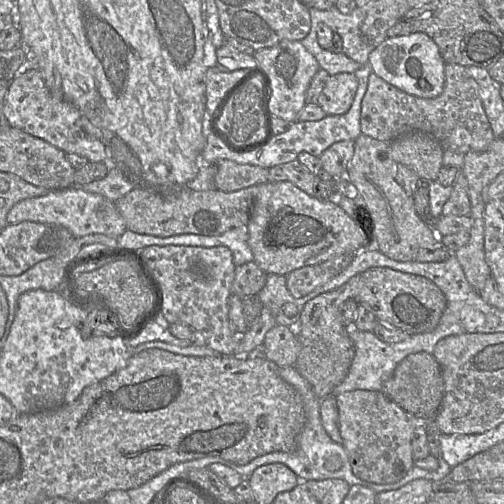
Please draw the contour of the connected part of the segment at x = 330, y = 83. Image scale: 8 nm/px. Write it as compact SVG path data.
M354 73L330 75L318 97L318 105L327 115L343 115L350 109L357 87Z

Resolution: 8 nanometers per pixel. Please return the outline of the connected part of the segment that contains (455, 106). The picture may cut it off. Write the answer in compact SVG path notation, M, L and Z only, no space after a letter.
M445 64L444 88L434 98L408 94L372 72L361 102L360 129L364 135L388 143L408 132L426 132L435 137L444 149L463 155L485 151L496 138L486 116L477 82L466 67L458 64Z

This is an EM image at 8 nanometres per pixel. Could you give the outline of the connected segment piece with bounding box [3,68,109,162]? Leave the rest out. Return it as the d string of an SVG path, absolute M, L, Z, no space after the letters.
M37 68L17 73L9 83L3 113L9 126L40 138L64 153L78 154L90 162L109 161L104 143L81 127L82 115L79 110L72 104L54 98Z

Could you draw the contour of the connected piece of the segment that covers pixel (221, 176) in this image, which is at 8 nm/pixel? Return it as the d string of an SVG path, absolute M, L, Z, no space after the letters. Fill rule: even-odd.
M228 159L216 161L216 166L215 189L220 191L233 192L268 181L267 168L251 164L238 164Z

